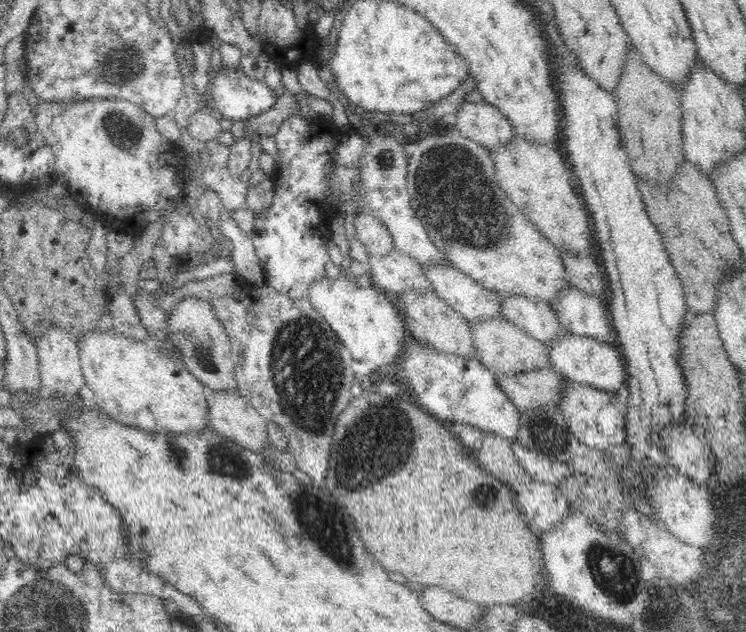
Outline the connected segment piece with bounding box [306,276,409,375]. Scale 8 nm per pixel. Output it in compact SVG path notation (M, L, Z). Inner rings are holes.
M324 276L308 287L306 296L350 350L354 374L369 375L378 367L395 366L399 361L409 332L391 295L373 284L358 286L352 278Z

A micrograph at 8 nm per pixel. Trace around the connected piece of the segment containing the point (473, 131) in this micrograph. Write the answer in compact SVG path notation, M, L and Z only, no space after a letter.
M484 101L462 103L455 112L456 133L470 137L487 150L498 148L516 137L508 117Z

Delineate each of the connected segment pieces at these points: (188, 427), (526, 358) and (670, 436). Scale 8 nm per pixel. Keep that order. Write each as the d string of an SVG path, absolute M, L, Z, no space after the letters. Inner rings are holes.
M113 329L108 332L90 330L76 340L79 359L86 385L93 391L95 404L115 421L130 427L152 433L178 433L188 437L210 427L206 386L202 384L181 361L174 361L160 352L151 342L139 341L118 334Z
M504 315L496 316L486 322L471 323L473 345L477 350L477 359L493 373L528 372L542 370L546 365L550 366L549 348L547 345L510 322Z
M674 425L661 430L659 445L672 465L683 475L705 486L714 473L712 458L706 462L710 450L698 440L692 427Z

